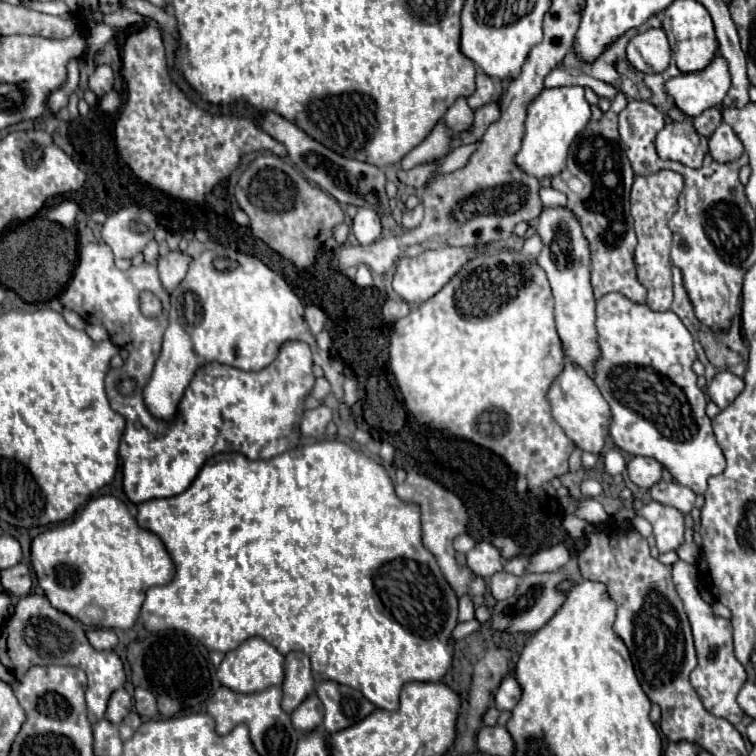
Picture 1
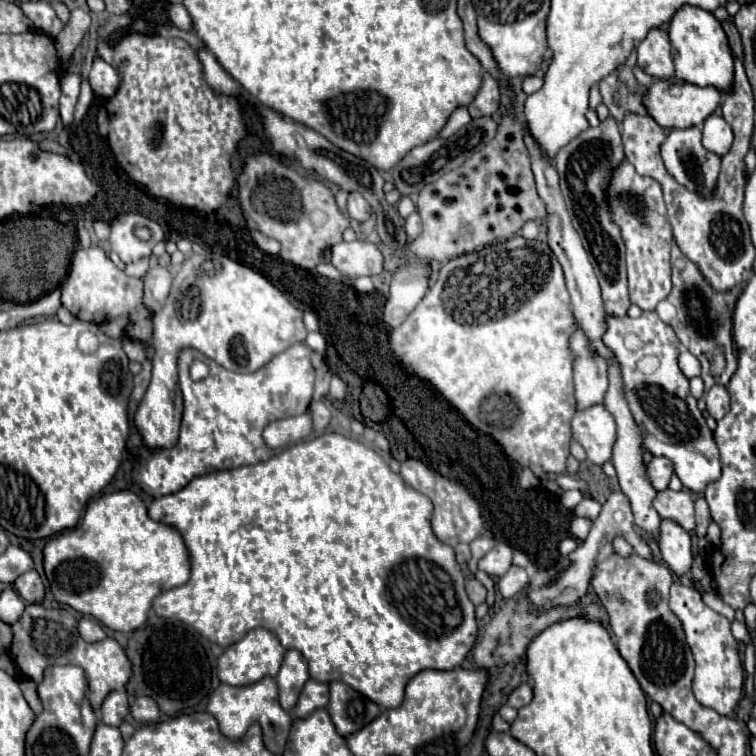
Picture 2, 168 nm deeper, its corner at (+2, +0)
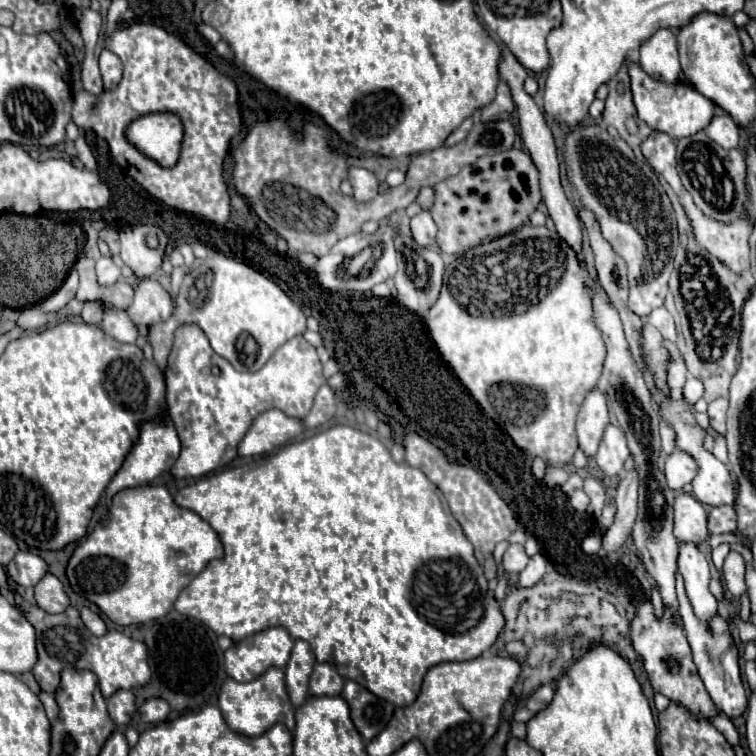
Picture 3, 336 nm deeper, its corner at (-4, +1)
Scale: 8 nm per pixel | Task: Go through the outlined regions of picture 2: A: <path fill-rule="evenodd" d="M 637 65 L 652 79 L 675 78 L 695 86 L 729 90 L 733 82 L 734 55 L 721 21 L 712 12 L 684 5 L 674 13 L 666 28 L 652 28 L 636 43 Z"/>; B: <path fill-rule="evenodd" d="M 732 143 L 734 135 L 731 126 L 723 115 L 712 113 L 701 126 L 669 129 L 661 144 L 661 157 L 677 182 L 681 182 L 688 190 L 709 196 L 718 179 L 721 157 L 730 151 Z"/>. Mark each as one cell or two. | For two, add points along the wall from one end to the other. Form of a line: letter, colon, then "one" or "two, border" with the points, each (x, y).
A: two, border (666, 28), (671, 53), (674, 77)
B: two, border (700, 126), (701, 143), (711, 152), (721, 156)

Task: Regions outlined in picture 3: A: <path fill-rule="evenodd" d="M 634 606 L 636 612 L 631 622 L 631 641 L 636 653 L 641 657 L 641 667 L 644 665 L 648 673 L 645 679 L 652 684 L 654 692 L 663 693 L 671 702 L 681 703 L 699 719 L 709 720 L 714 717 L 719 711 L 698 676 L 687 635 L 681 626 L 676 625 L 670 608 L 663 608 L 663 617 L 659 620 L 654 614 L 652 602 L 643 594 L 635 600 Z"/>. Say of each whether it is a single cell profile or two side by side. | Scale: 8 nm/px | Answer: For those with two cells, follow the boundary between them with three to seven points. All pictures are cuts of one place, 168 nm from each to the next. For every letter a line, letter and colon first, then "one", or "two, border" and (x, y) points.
A: one

